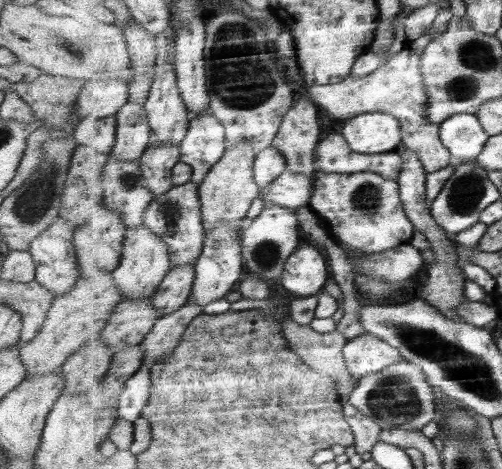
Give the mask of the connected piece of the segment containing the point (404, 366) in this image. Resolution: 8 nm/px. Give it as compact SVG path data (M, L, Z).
M409 360L358 380L357 388L350 396L352 405L386 430L394 428L424 430L430 422L435 422L437 419L437 394L434 392L434 387L428 383L428 375L422 368Z

